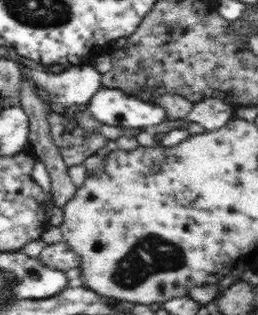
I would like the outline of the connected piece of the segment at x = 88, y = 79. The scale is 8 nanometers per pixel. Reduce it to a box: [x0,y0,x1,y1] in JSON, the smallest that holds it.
[18,63,104,116]

